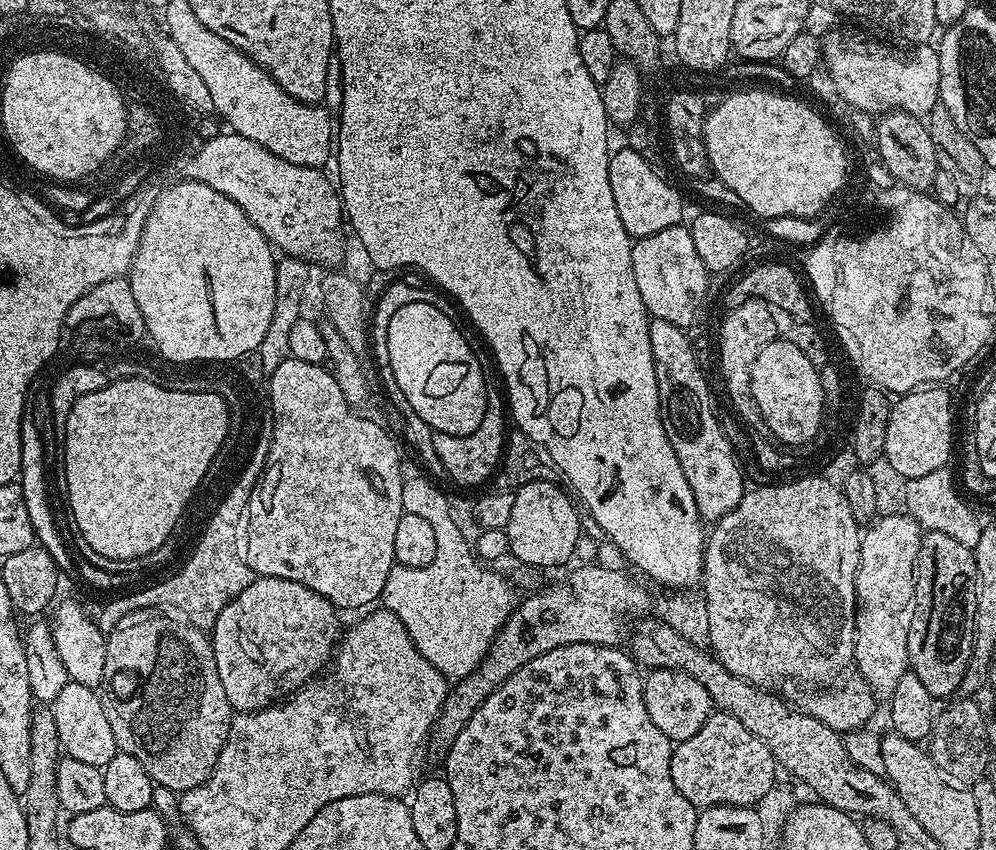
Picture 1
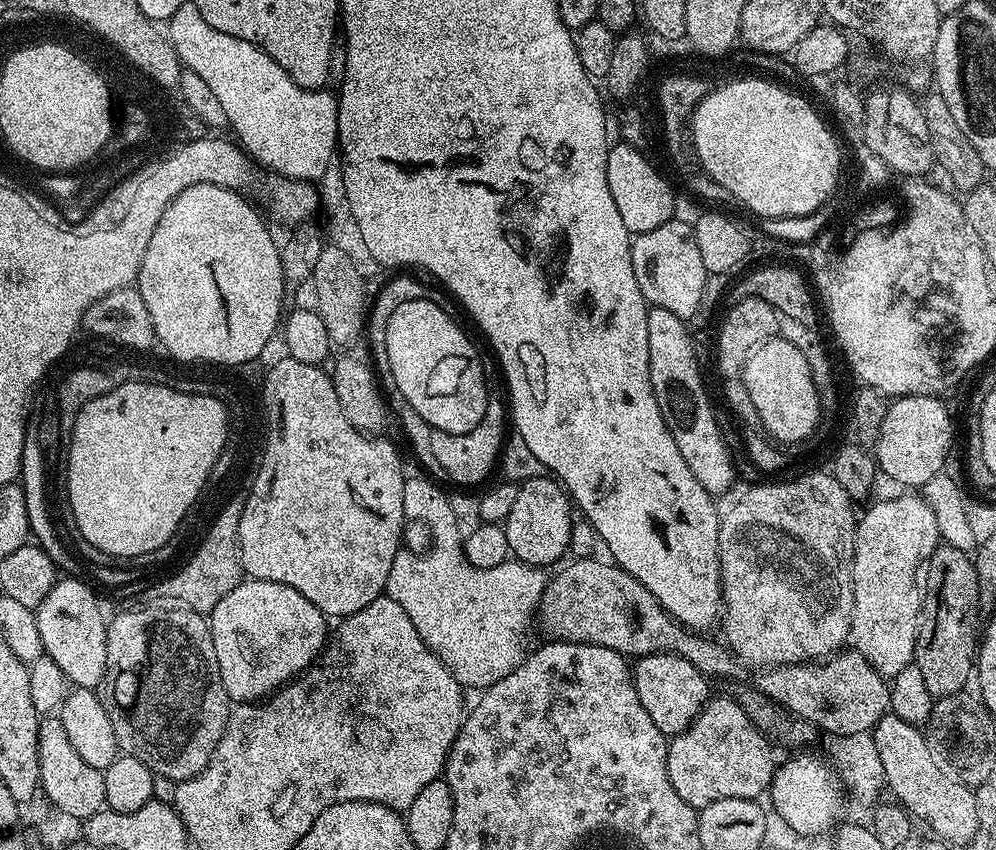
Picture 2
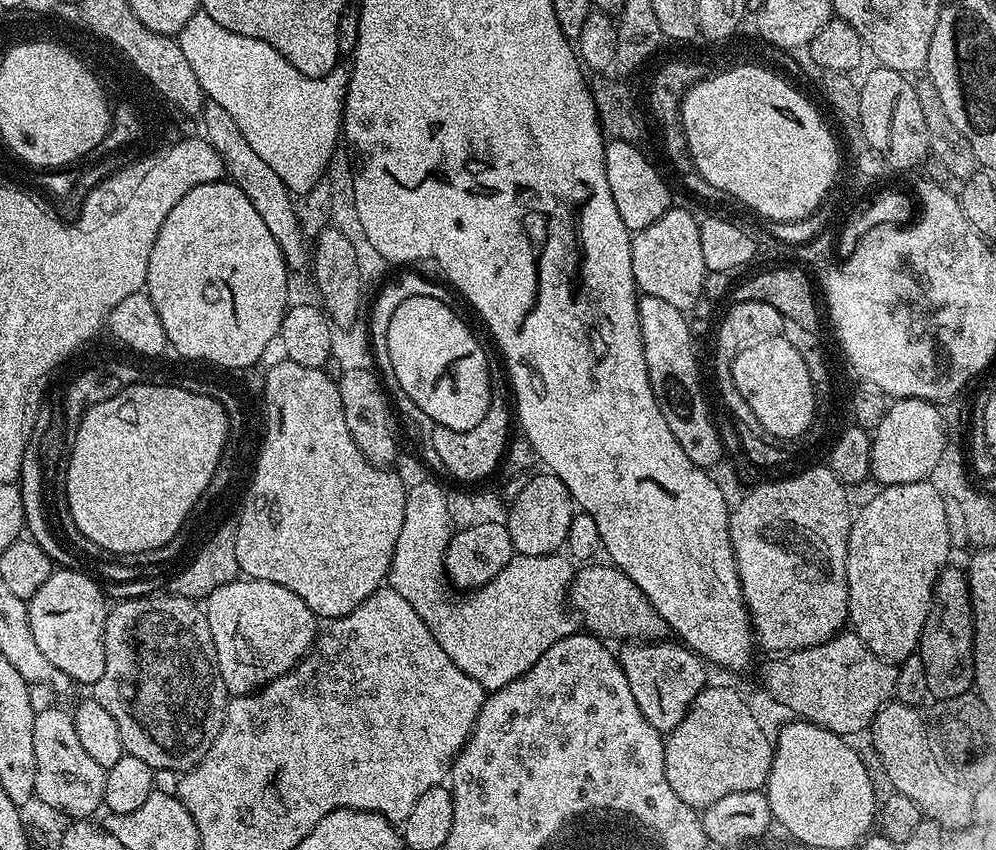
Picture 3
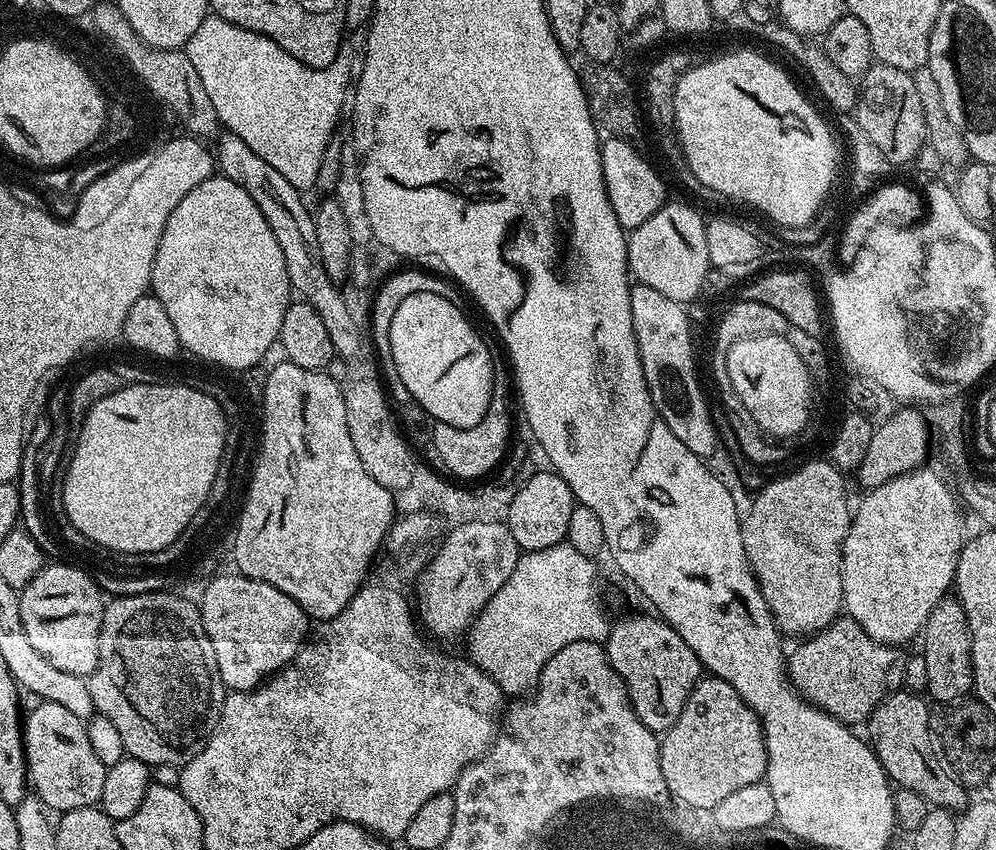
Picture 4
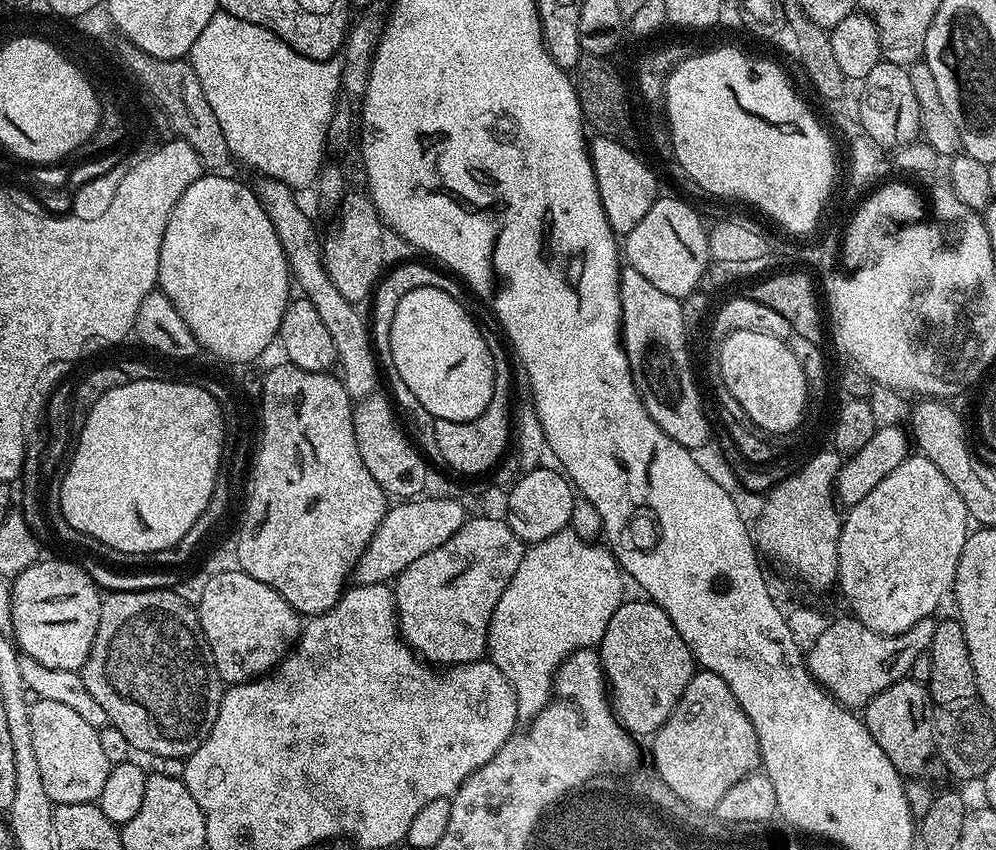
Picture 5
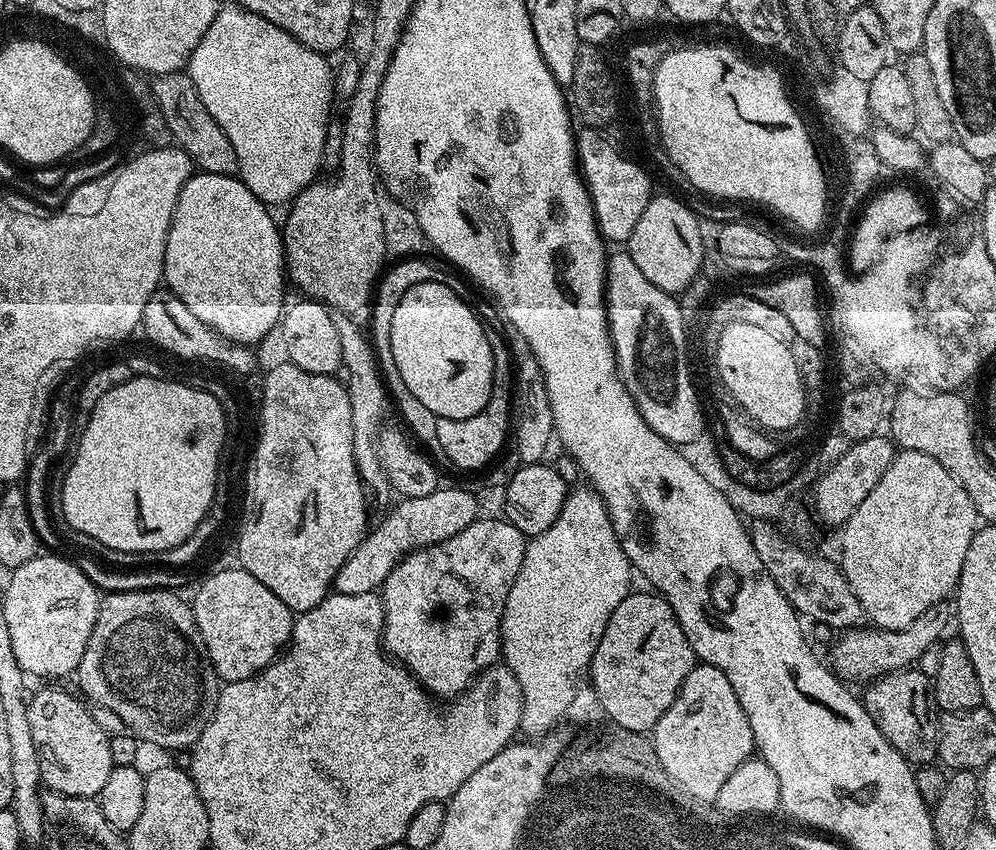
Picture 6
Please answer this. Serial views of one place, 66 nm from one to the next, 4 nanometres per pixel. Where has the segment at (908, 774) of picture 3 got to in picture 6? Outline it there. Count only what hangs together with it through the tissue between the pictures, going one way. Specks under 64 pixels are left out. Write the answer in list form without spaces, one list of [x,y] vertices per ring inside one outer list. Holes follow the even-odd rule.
[[[909,666],[898,672],[877,676],[863,689],[866,714],[874,718],[874,726],[882,730],[886,742],[898,750],[913,766],[928,766],[936,760],[936,725],[934,700],[930,695],[929,677]],[[868,688],[868,689],[867,689]],[[933,712],[933,716],[932,716]]]

